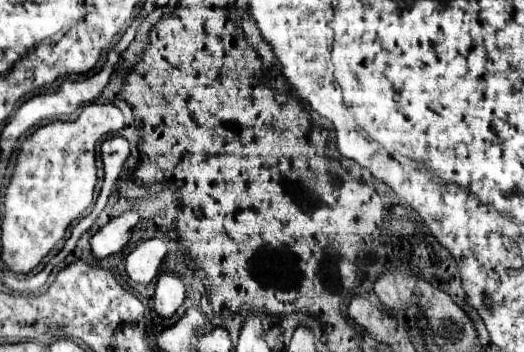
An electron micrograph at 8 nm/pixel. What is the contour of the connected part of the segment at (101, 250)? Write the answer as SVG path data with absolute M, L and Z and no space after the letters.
M126 211L120 217L108 221L102 229L98 229L94 233L94 237L90 239L94 257L104 259L108 255L118 253L130 241L132 227L138 223L138 219L140 219L140 215L136 211Z

